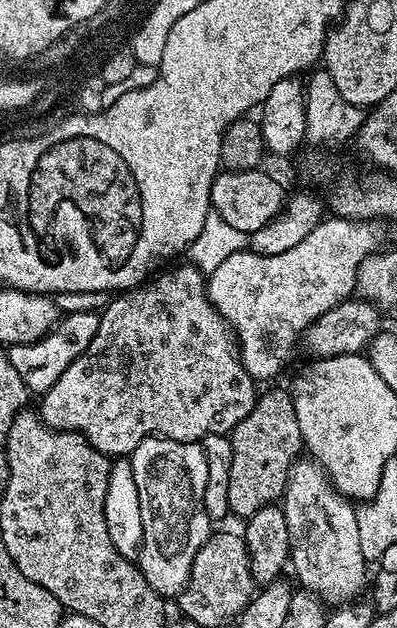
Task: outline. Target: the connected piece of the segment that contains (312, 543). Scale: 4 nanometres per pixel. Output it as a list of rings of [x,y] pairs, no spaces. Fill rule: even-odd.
[[[301,457],[291,465],[281,508],[288,524],[289,563],[300,586],[333,607],[356,600],[362,594],[367,568],[358,538],[356,508],[335,489],[314,458]]]

